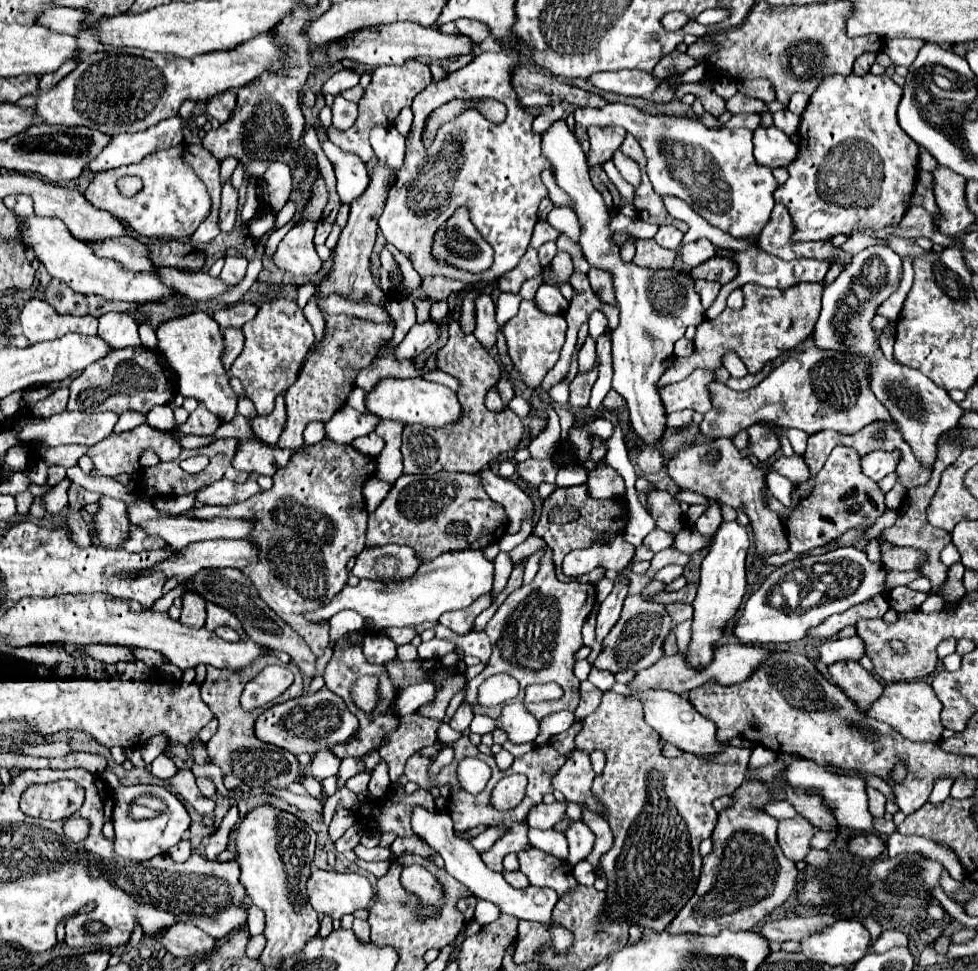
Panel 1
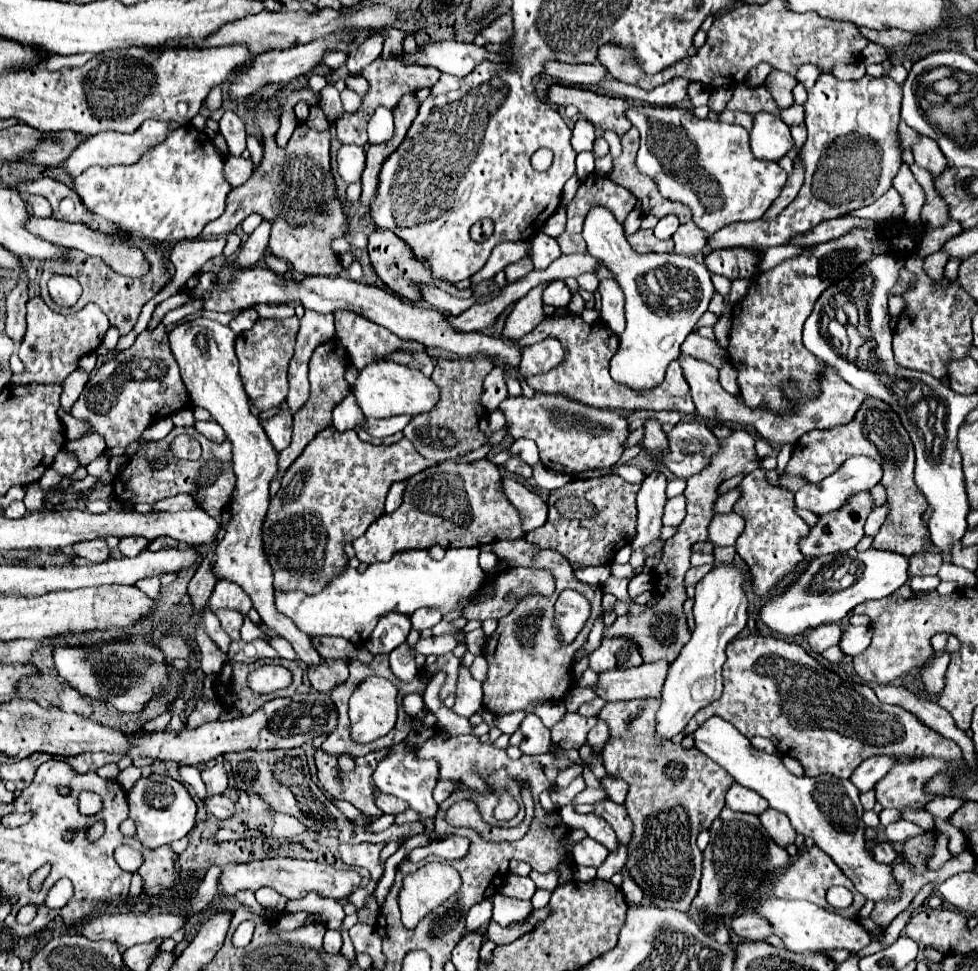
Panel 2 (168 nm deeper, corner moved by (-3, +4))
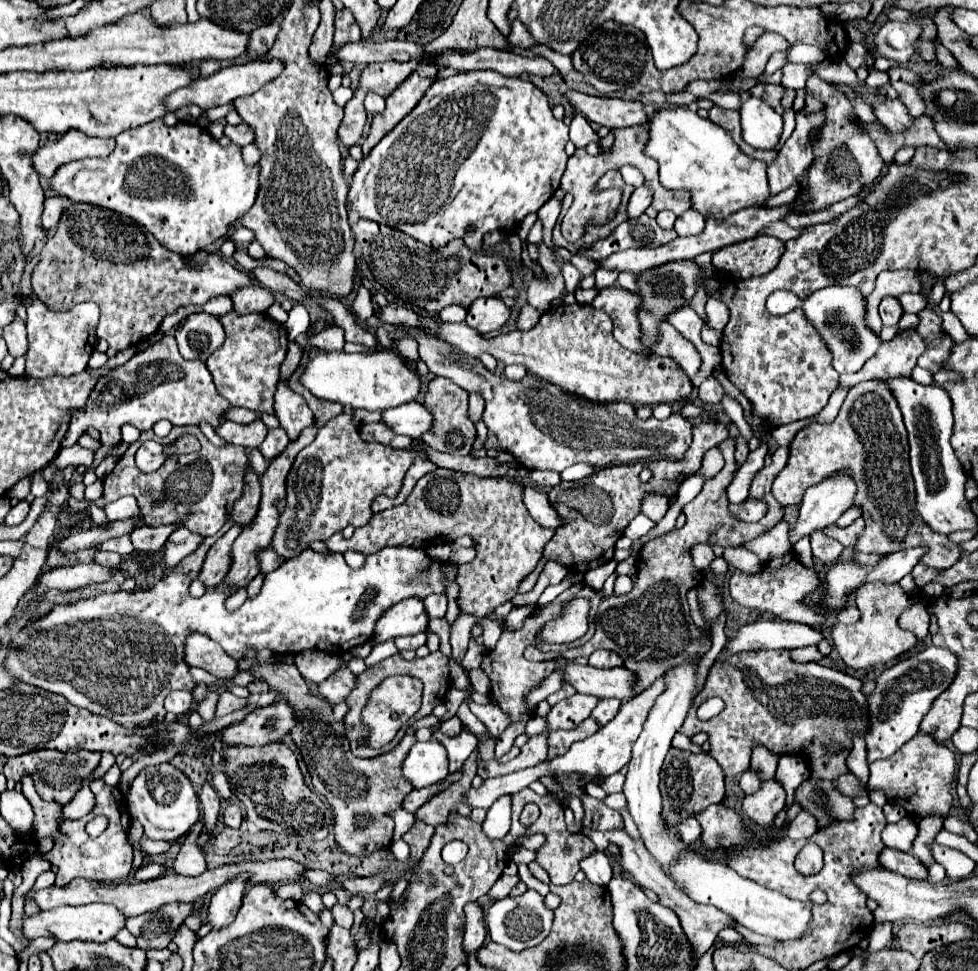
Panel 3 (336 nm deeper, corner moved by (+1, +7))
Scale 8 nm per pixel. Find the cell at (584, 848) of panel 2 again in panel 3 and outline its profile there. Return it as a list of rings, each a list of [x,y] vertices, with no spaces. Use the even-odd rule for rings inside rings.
[[[599,850],[595,852],[595,856],[587,856],[587,860],[583,860],[581,870],[587,874],[587,878],[593,884],[599,884],[599,886],[607,886],[613,876],[613,868],[607,854]]]

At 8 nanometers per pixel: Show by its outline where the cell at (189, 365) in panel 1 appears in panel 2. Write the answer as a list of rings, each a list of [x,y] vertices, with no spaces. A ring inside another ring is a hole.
[[[203,317],[179,323],[173,327],[173,331],[169,331],[171,351],[181,367],[181,377],[189,391],[191,403],[207,409],[211,417],[225,429],[227,439],[233,443],[233,473],[237,477],[237,487],[229,503],[233,519],[225,527],[227,533],[223,541],[217,545],[213,575],[217,579],[229,579],[241,585],[243,591],[251,597],[253,607],[261,615],[263,623],[293,645],[299,661],[303,661],[305,665],[315,665],[321,657],[309,643],[307,635],[303,635],[295,627],[295,623],[291,623],[291,619],[287,619],[287,615],[281,615],[275,607],[273,571],[263,555],[261,525],[269,505],[269,483],[277,475],[277,451],[267,439],[259,419],[249,411],[247,393],[237,373],[239,365],[235,357],[235,339],[237,335],[229,327]]]

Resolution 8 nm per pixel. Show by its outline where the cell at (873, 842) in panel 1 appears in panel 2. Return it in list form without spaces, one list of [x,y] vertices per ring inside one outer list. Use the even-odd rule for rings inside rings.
[[[875,841],[871,853],[873,853],[873,859],[875,859],[875,861],[885,863],[885,865],[893,863],[893,859],[897,857],[897,851],[893,849],[893,845],[891,845],[889,841]]]

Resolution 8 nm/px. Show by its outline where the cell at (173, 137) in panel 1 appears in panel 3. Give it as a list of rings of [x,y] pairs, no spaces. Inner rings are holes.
[[[69,130],[63,136],[49,140],[41,148],[37,148],[37,152],[33,152],[31,156],[31,162],[37,174],[49,180],[51,172],[55,172],[59,164],[89,156],[109,156],[111,148],[115,148],[113,138],[91,138],[79,130]]]

